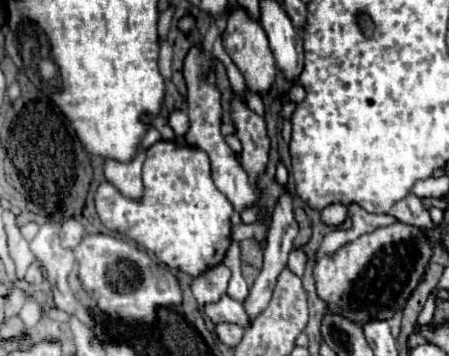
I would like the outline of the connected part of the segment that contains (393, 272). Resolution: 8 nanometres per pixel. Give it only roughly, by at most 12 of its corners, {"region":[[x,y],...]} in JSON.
{"region":[[395,222],[319,256],[327,312],[401,312],[433,256]]}

